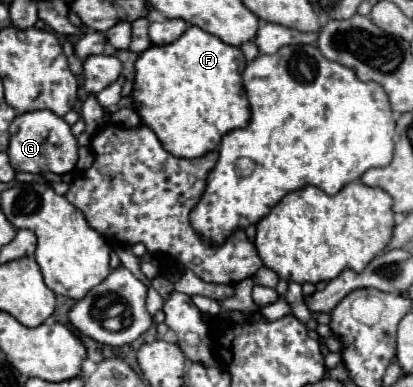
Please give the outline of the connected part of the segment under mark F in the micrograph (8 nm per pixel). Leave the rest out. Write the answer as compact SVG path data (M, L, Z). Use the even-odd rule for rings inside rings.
M188 27L186 33L174 43L156 47L152 45L140 53L136 61L136 81L134 81L134 109L142 117L156 137L162 141L164 149L174 157L194 159L214 151L222 137L234 129L242 129L250 123L250 103L242 89L242 71L246 69L246 59L240 47L226 45L212 33L200 27Z

